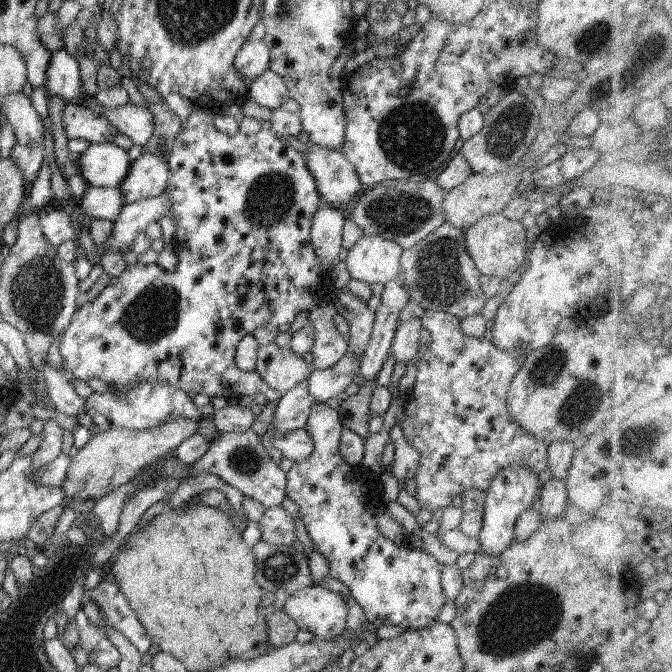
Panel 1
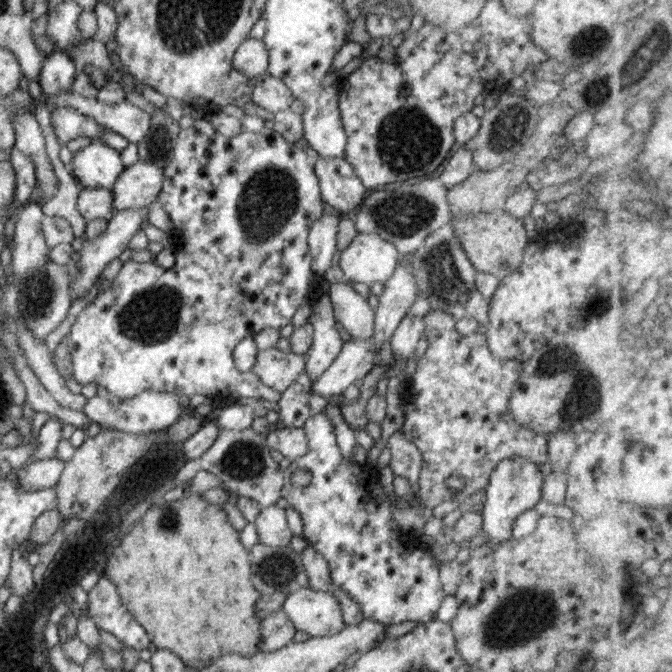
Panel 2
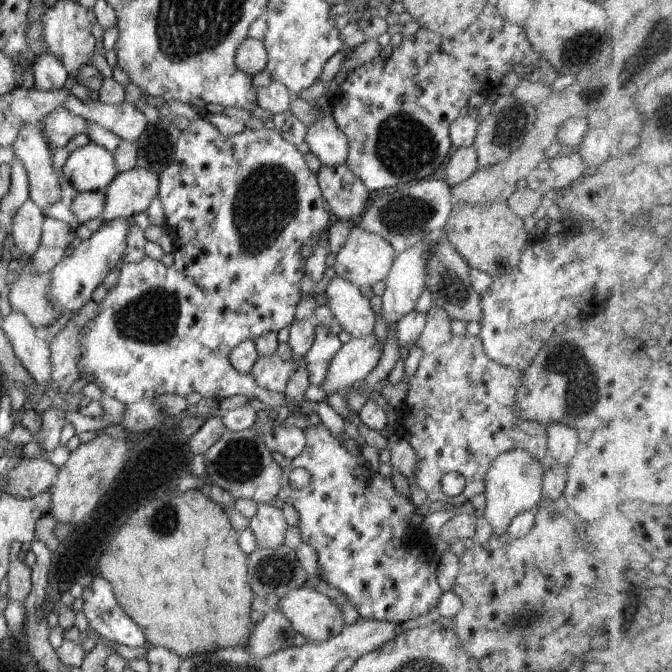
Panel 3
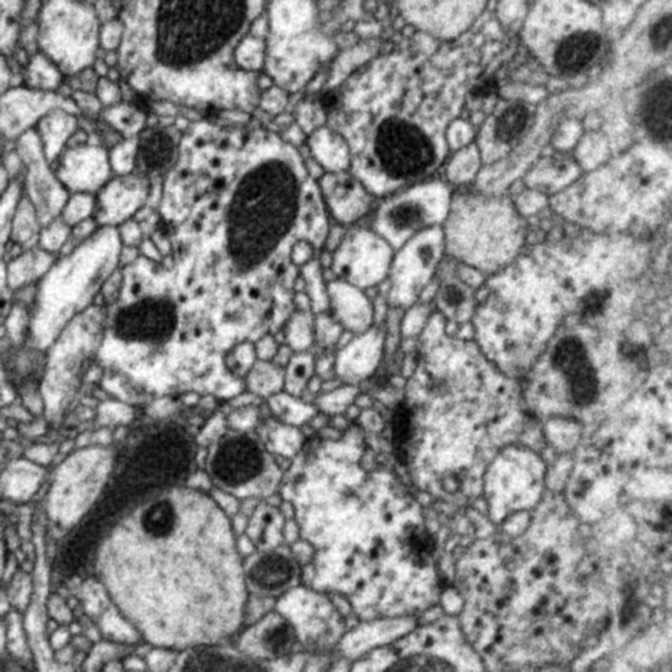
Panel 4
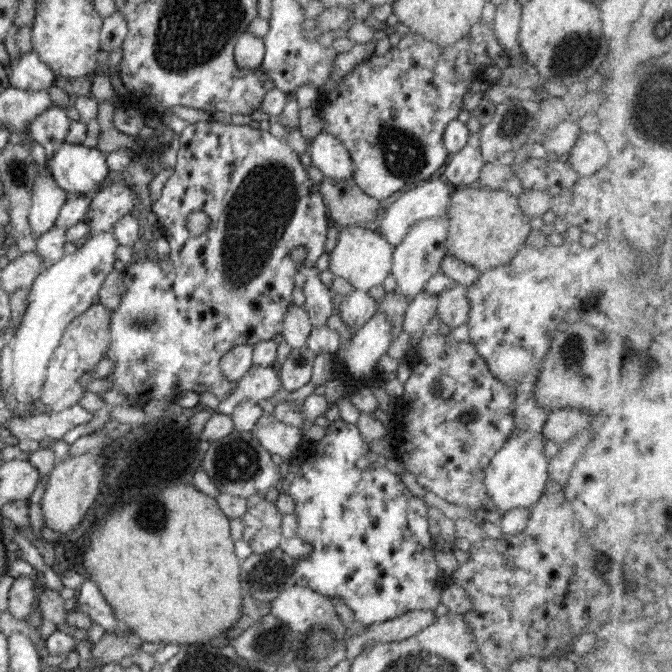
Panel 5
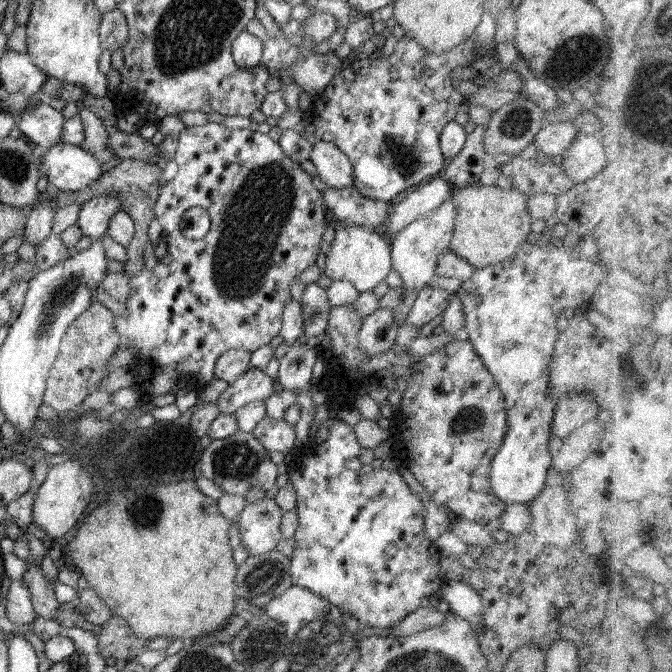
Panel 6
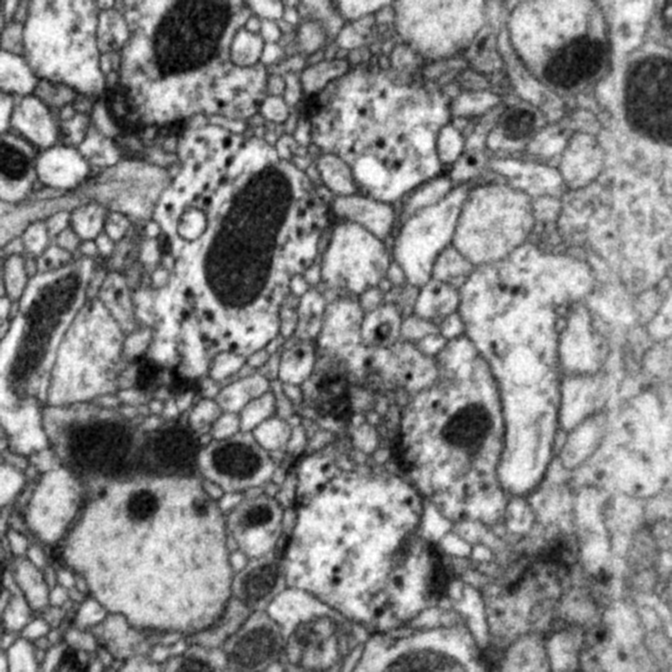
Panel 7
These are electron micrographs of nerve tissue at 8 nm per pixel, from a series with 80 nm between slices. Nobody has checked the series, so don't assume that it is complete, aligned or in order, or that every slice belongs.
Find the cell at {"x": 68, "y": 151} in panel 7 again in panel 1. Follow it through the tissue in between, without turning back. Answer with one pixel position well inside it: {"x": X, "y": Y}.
{"x": 105, "y": 165}

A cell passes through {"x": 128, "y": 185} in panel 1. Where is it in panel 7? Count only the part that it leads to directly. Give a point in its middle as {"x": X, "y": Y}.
{"x": 88, "y": 222}

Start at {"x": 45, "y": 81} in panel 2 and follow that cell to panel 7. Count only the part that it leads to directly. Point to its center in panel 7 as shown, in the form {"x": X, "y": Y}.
{"x": 12, "y": 74}

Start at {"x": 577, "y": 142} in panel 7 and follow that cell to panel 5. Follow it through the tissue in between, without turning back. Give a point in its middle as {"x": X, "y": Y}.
{"x": 589, "y": 154}

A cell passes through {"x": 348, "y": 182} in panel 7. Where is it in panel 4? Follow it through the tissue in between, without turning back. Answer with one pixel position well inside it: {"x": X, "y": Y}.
{"x": 329, "y": 149}

